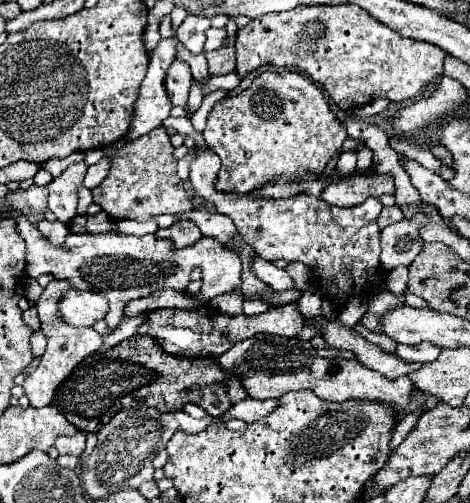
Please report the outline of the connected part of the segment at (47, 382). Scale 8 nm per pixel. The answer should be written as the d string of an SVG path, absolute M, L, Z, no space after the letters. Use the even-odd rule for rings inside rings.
M53 280L41 294L41 298L37 300L37 310L39 310L39 320L41 320L41 328L45 332L47 338L47 350L41 356L41 364L35 372L31 372L27 376L27 380L23 382L25 394L31 402L33 408L43 408L53 400L53 394L57 390L57 386L71 374L71 370L89 354L93 354L95 350L101 348L103 340L101 334L97 334L95 330L85 330L85 328L73 328L73 326L65 326L65 322L61 322L61 318L57 318L57 298L61 298L61 294L65 294L65 290L69 290L69 282L61 282L61 280Z

